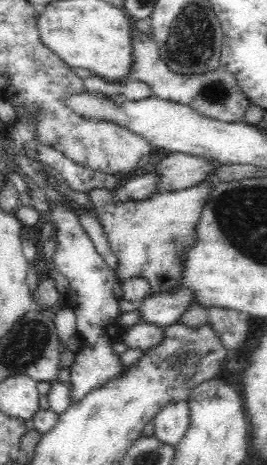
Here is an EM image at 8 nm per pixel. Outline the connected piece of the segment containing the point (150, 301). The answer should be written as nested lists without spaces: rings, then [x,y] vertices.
[[[183,287],[171,293],[153,293],[142,300],[141,307],[137,309],[141,320],[164,327],[180,321],[181,315],[196,303],[195,292]]]

